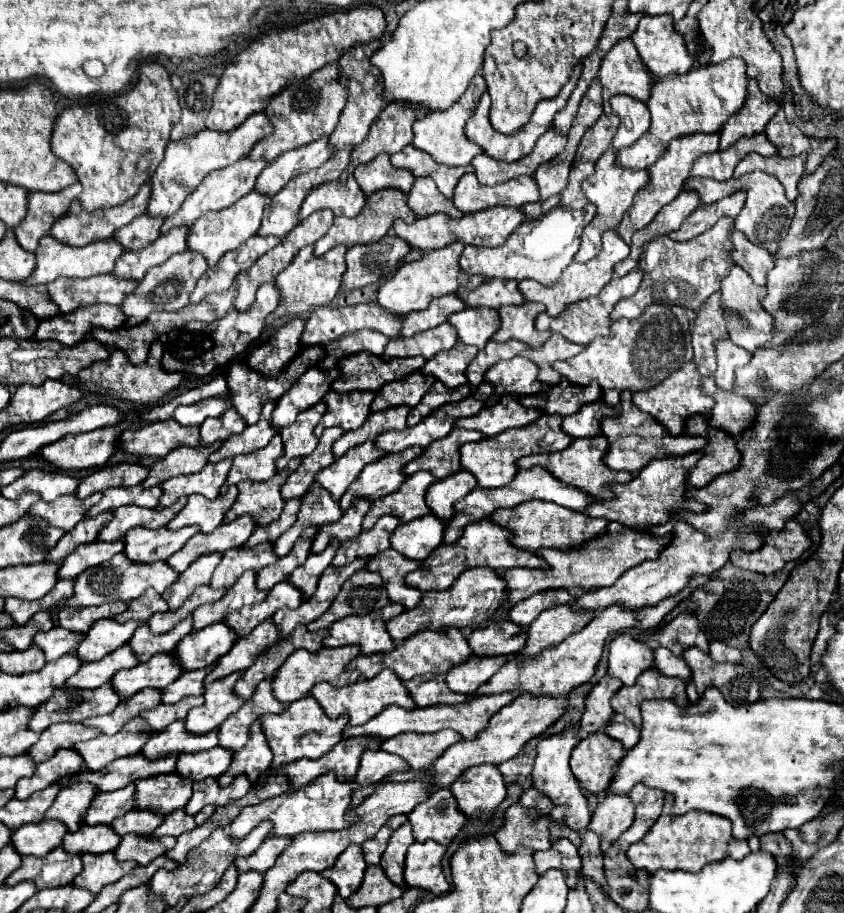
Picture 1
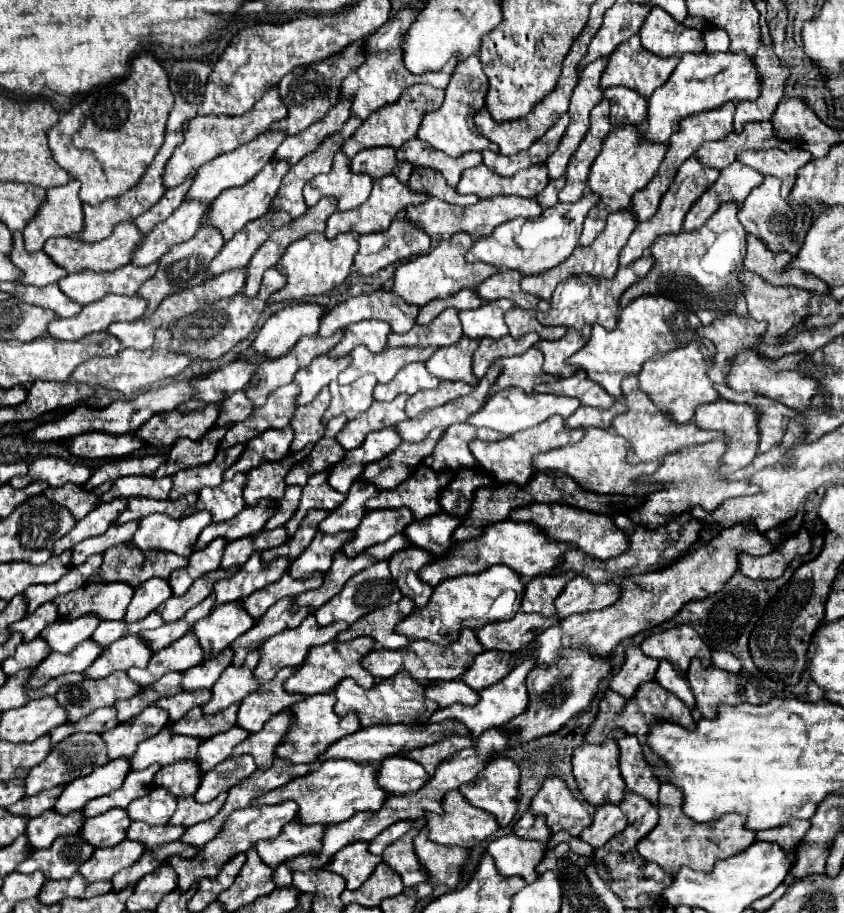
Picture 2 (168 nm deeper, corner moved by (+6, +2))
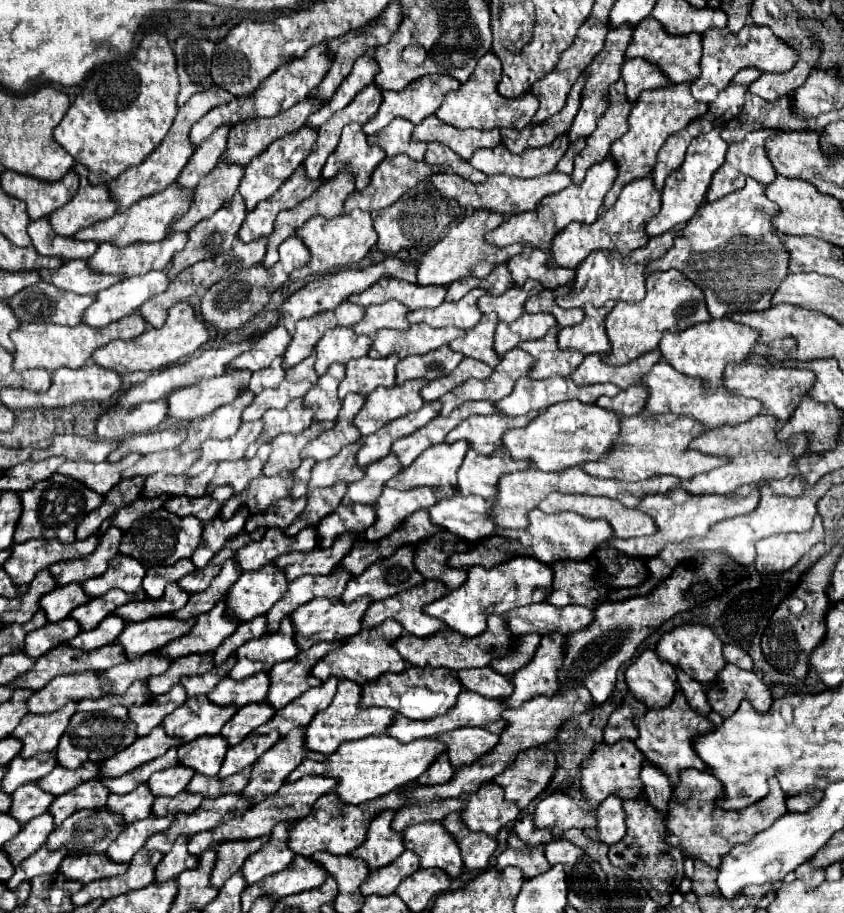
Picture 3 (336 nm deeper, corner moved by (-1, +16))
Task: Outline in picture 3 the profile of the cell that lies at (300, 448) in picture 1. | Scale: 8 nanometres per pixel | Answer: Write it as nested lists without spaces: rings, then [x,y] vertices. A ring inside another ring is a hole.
[[[331,364],[329,370],[319,378],[319,382],[305,394],[305,404],[317,404],[319,410],[315,412],[315,420],[335,420],[337,418],[337,406],[341,408],[341,400],[337,396],[337,386],[345,376],[343,364]]]

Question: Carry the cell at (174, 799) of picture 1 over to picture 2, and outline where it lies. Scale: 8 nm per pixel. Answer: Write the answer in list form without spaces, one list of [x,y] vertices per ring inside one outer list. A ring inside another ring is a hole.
[[[178,762],[176,766],[162,766],[154,776],[154,786],[168,790],[172,796],[192,796],[200,784],[200,768],[196,762]]]

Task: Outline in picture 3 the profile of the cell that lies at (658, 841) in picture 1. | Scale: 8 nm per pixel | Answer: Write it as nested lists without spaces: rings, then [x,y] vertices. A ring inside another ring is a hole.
[[[683,770],[679,788],[675,788],[675,798],[671,800],[671,816],[667,816],[667,830],[669,836],[665,838],[671,846],[683,850],[685,856],[699,858],[707,862],[711,868],[719,868],[721,858],[735,846],[749,842],[757,832],[767,830],[777,818],[787,812],[787,794],[781,790],[779,784],[773,784],[773,790],[763,800],[755,802],[753,806],[741,810],[723,810],[717,806],[717,798],[725,794],[723,784],[711,776],[709,772],[701,770]],[[689,790],[689,794],[685,792]],[[687,794],[687,796],[683,796]]]

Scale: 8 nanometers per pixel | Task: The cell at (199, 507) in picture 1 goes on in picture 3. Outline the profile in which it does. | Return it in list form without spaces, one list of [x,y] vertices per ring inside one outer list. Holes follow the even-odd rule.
[[[263,444],[251,460],[235,460],[235,462],[219,462],[217,466],[217,484],[231,484],[234,492],[243,492],[253,478],[263,474],[263,464],[271,454],[271,446]]]

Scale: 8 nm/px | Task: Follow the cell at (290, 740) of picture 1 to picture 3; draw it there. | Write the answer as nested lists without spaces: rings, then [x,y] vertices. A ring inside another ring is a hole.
[[[341,680],[333,702],[325,710],[321,710],[315,716],[315,720],[311,720],[311,724],[307,726],[307,736],[305,736],[307,748],[329,756],[339,748],[341,742],[365,738],[371,734],[383,734],[393,724],[397,712],[391,712],[391,708],[367,708],[367,710],[363,710],[359,706],[359,702],[361,702],[361,684],[355,684],[351,680]]]

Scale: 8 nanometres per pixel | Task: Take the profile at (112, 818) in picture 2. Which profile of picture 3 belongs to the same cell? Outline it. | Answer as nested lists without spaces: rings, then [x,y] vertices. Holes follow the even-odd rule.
[[[139,784],[139,788],[131,790],[127,794],[121,794],[121,796],[109,794],[107,808],[111,808],[111,812],[119,812],[129,824],[129,822],[137,822],[137,820],[151,816],[153,800],[155,800],[155,796],[149,792],[149,786]]]

